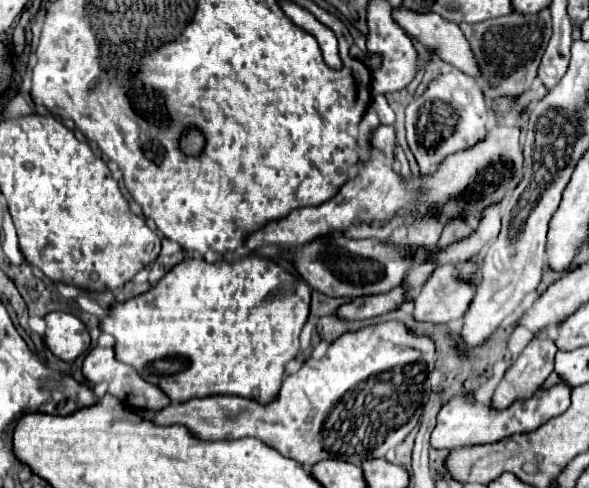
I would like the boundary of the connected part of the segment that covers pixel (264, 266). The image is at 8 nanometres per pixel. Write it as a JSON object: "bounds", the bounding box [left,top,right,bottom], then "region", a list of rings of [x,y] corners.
{"bounds":[102,254,310,402],"region":[[[250,254],[250,256],[244,256],[240,260],[234,260],[234,262],[224,262],[224,260],[216,260],[216,262],[206,262],[202,258],[198,260],[182,260],[180,264],[176,264],[154,288],[150,288],[148,292],[136,296],[136,298],[130,298],[128,302],[116,302],[112,306],[112,316],[108,320],[102,322],[102,332],[108,332],[116,338],[116,358],[120,362],[126,362],[130,364],[132,368],[136,368],[140,372],[140,376],[150,382],[150,384],[156,384],[158,388],[162,388],[174,402],[180,402],[180,400],[190,400],[190,398],[202,398],[202,396],[212,395],[238,395],[244,398],[252,398],[256,402],[272,402],[280,390],[280,384],[282,384],[282,376],[284,376],[284,364],[288,360],[292,360],[300,348],[300,332],[308,320],[308,314],[310,314],[310,286],[306,284],[304,278],[300,276],[294,276],[290,274],[288,270],[284,270],[282,266],[278,266],[276,262],[268,260],[268,258],[262,258],[262,256],[256,256],[256,254]]]}

